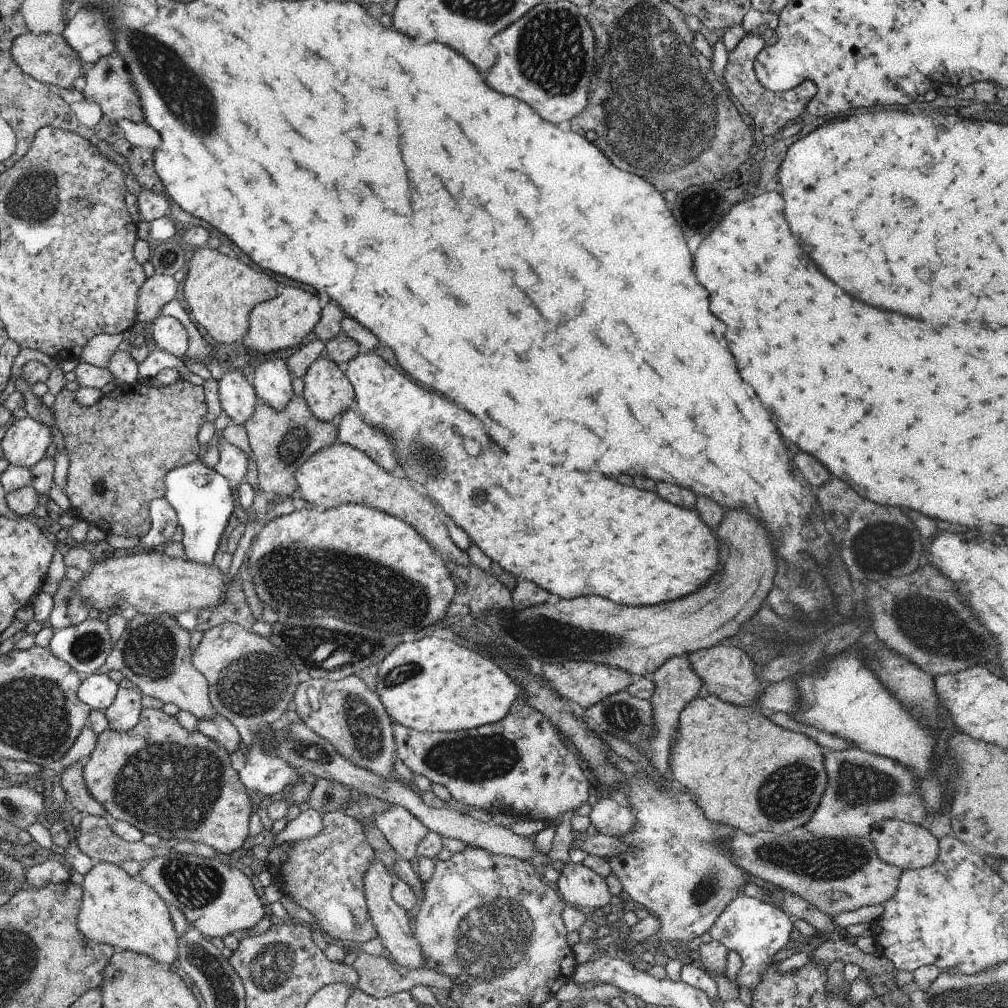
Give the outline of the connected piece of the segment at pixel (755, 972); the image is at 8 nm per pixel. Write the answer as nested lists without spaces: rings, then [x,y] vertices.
[[[737,894],[737,898],[733,898],[733,902],[729,902],[729,906],[725,908],[725,912],[721,912],[721,916],[717,918],[717,922],[713,922],[713,926],[709,928],[709,936],[711,940],[721,942],[727,950],[733,950],[741,956],[743,960],[743,968],[737,974],[737,982],[735,986],[745,986],[749,990],[753,990],[759,980],[761,980],[761,972],[769,968],[771,964],[771,956],[789,942],[789,932],[793,918],[787,916],[783,910],[759,902],[755,898]]]

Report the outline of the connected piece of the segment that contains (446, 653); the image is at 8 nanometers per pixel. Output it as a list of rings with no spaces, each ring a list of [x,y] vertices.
[[[437,636],[395,646],[377,668],[379,674],[373,692],[379,696],[391,722],[417,732],[467,732],[485,724],[501,722],[511,706],[525,696],[523,688],[495,660],[483,656],[471,646]]]

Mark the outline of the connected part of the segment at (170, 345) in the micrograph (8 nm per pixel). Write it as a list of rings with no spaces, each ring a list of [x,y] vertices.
[[[171,316],[155,318],[151,334],[157,344],[157,350],[165,350],[177,358],[185,356],[185,352],[189,348],[189,334],[175,318],[171,318]]]

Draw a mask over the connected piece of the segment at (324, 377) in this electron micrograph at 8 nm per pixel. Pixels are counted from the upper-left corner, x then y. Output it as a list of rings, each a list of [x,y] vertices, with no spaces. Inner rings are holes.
[[[319,356],[303,376],[303,398],[319,422],[337,422],[339,414],[353,408],[355,394],[345,372]]]

